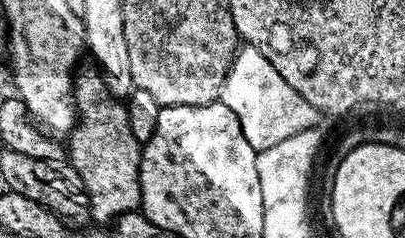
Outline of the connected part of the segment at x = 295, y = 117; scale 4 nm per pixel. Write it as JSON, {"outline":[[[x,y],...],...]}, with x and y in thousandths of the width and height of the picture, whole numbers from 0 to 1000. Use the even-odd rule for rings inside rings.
{"outline":[[[602,193],[590,197],[578,231],[575,269],[546,361],[541,424],[580,471],[612,605],[635,639],[672,622],[733,555],[778,542],[795,496],[780,454],[760,441],[751,412],[709,353],[657,239],[642,235],[637,210]]]}

